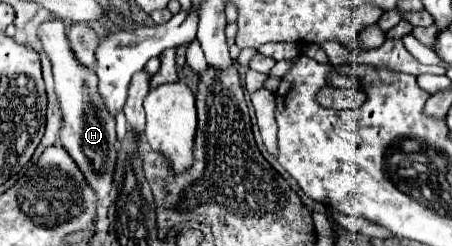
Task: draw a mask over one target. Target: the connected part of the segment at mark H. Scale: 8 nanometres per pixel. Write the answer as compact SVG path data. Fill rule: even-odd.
M53 19L49 23L43 23L41 29L39 29L39 39L45 47L45 53L49 55L51 63L53 63L53 77L55 77L55 91L57 91L57 97L59 97L59 103L61 103L61 109L63 109L63 119L65 119L65 127L61 131L61 141L63 141L63 147L65 151L71 155L71 159L77 163L79 171L83 173L87 185L95 191L97 195L97 215L95 215L95 221L99 221L99 217L105 217L107 215L107 209L103 209L103 199L109 195L111 187L113 187L113 169L115 169L115 161L117 161L117 155L115 155L115 119L111 119L111 115L107 115L107 111L103 111L103 103L99 99L99 93L97 93L97 79L95 79L95 73L93 71L87 71L85 67L79 67L79 63L73 59L71 55L71 47L67 43L67 37L63 33L63 21L59 19Z

